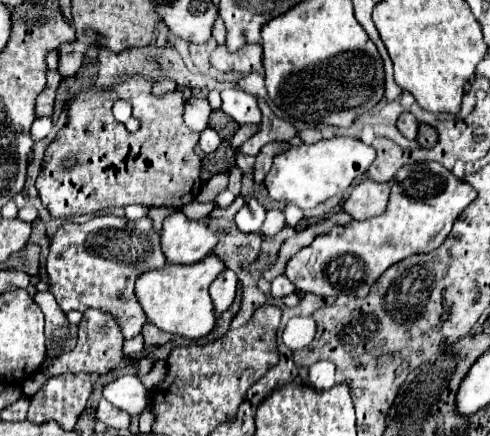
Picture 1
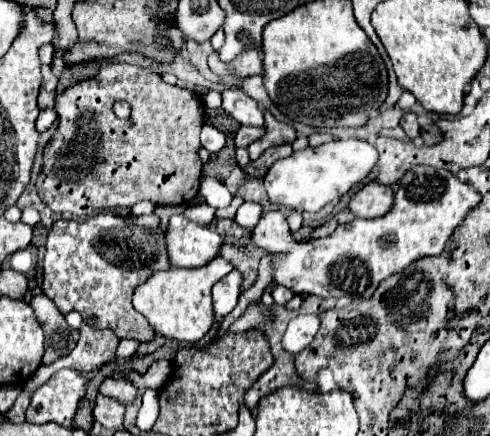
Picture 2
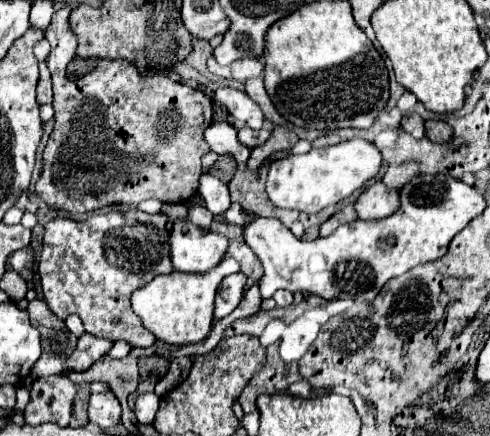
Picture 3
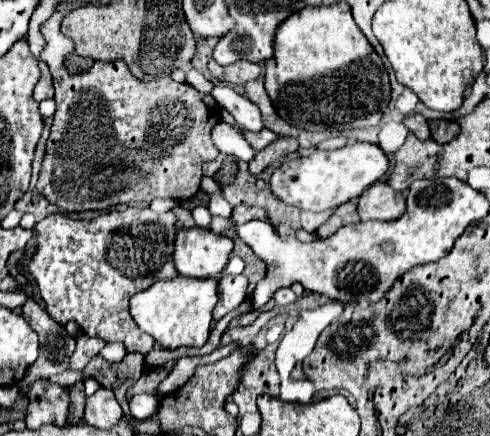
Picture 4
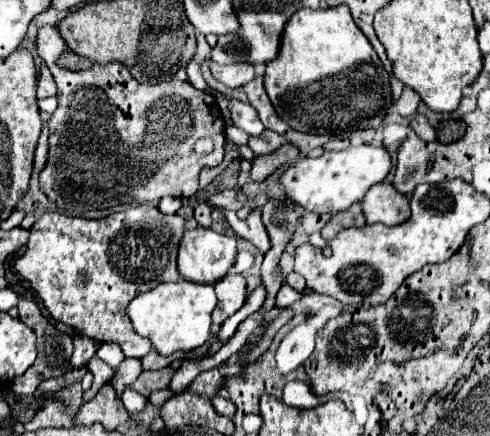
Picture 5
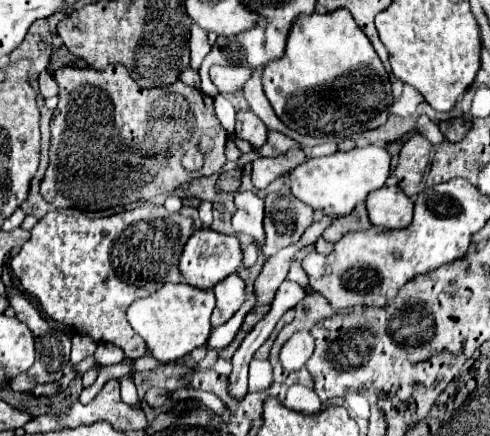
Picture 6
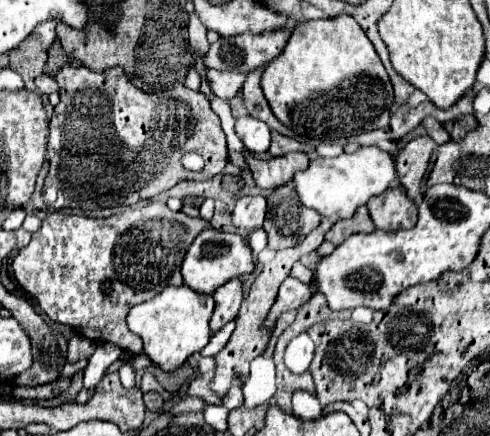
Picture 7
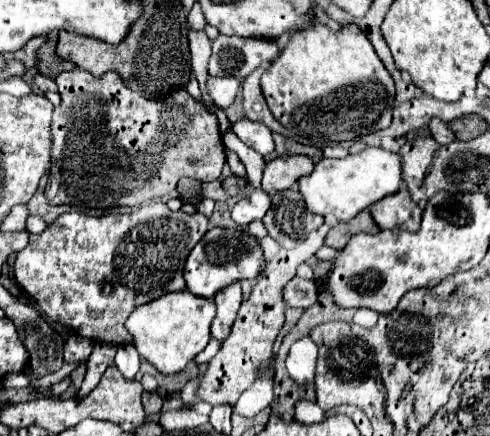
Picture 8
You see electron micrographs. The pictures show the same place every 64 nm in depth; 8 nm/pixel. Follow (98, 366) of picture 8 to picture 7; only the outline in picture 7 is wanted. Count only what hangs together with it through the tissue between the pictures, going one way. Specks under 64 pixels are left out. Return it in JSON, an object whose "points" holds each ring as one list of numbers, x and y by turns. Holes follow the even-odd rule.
{"points":[[104,342,104,344,98,344,94,354,90,356,88,360,88,366,84,369,83,387,94,388,104,376,106,368,118,360,122,356,122,350,116,346,116,344,110,344,110,342]]}

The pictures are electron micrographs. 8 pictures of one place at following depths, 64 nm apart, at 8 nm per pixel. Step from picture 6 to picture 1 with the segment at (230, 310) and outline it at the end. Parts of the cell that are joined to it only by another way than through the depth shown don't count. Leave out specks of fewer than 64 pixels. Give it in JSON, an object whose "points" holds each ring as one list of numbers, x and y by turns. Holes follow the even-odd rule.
{"points":[[228,268,210,284,210,296,214,302,214,310,218,314,222,314,234,302,236,284,238,284,238,276]]}

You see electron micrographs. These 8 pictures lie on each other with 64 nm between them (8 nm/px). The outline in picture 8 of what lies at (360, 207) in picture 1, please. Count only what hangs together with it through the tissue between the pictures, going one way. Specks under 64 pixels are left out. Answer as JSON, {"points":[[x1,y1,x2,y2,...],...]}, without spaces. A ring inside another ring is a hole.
{"points":[[402,186,400,192,396,192,396,196,386,196,384,200,378,200,370,208,370,214,382,230,396,228,414,232,420,228,422,220,422,210,412,202,406,186]]}

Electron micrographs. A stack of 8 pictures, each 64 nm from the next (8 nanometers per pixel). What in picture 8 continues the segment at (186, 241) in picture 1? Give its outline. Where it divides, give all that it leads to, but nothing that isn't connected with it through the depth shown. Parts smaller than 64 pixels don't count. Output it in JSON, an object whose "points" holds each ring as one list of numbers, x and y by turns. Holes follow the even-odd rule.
{"points":[[212,228,192,248,184,264,184,280,186,280,186,288,192,294,202,298,212,298,218,290,234,282,256,278,260,268,262,268,262,248,254,236,232,228]]}

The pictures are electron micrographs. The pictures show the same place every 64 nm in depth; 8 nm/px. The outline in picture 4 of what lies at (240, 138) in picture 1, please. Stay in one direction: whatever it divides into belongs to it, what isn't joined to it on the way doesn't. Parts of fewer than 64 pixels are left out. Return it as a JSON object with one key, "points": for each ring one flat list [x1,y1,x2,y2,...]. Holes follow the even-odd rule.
{"points":[[262,128,262,132,248,132,248,130,244,130,242,136,244,136,244,140,246,140,254,150,262,150,262,148,266,148,270,142,276,140,276,134,274,134,272,130,268,130,268,128]]}

